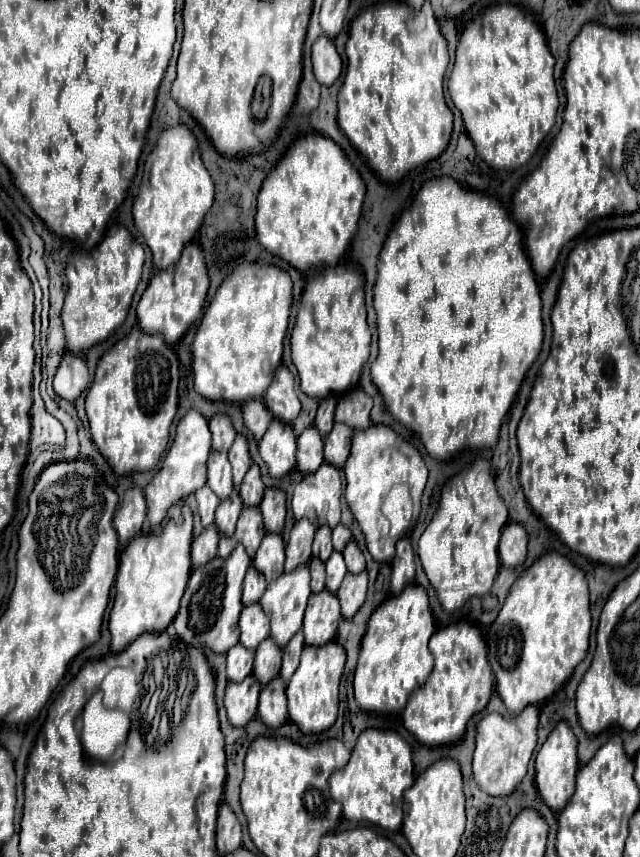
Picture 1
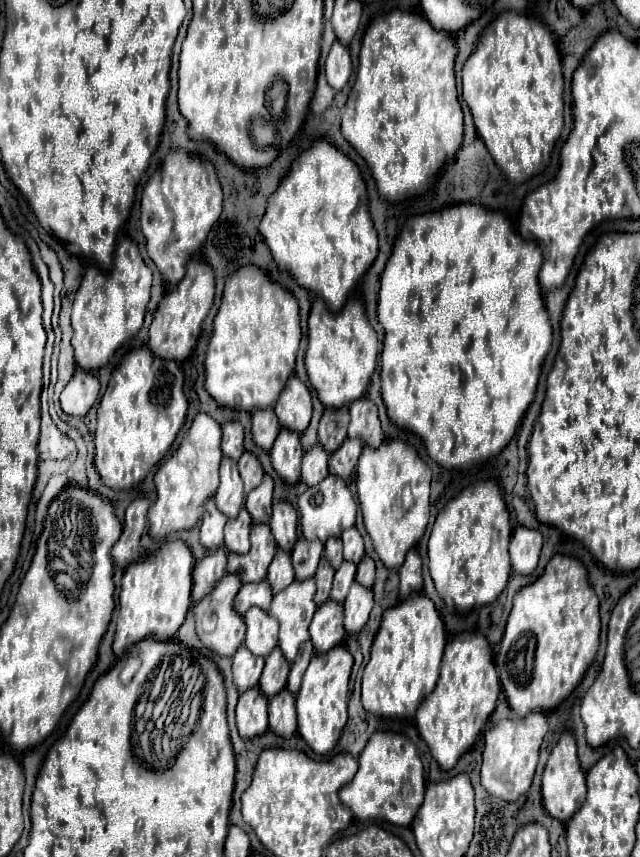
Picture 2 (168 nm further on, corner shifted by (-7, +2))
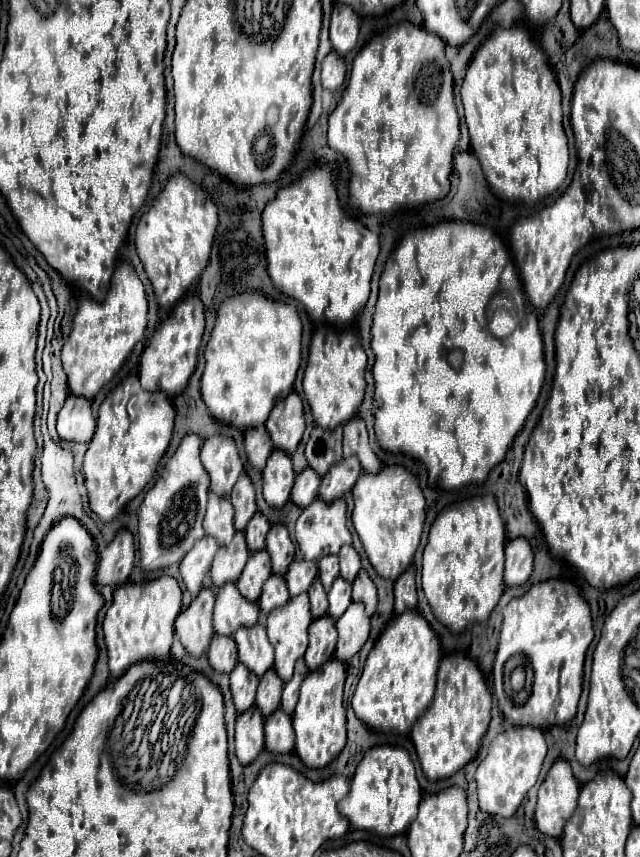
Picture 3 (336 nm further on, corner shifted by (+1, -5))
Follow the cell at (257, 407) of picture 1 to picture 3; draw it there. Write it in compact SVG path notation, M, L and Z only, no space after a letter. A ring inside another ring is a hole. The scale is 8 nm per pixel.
M264 425L258 427L250 427L244 431L244 447L246 447L246 455L250 459L250 463L254 467L264 467L268 455L272 453L272 439L266 431Z

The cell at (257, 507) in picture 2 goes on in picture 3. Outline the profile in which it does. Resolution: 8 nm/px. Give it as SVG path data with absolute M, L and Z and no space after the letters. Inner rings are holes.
M256 511L254 517L252 517L252 519L248 521L248 525L246 525L246 531L244 531L246 543L248 543L248 549L250 549L250 551L264 549L264 537L266 537L268 529L270 529L268 519L266 519L260 511Z

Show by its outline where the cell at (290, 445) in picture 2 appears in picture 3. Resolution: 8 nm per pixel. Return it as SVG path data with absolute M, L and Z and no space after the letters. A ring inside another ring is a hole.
M274 449L264 467L264 499L272 507L282 507L290 499L294 485L294 469L290 455L286 451Z

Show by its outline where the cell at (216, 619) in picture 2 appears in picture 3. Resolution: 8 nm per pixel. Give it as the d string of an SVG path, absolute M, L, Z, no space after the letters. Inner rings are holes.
M214 635L208 647L208 659L214 671L218 673L230 673L232 667L238 661L236 655L236 643L232 637L224 637L224 635Z

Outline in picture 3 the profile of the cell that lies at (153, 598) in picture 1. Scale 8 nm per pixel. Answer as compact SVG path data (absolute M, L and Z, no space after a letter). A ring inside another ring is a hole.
M162 575L150 583L124 583L114 589L112 607L104 619L104 639L112 679L120 677L132 663L158 659L170 651L174 621L182 611L182 591L174 577Z

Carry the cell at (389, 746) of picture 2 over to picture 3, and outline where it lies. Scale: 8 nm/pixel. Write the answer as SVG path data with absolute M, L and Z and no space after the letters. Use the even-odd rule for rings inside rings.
M378 745L364 753L350 783L350 793L338 801L338 811L354 829L372 831L384 837L404 833L412 819L416 819L420 803L420 785L416 781L414 763L406 749L392 745Z

